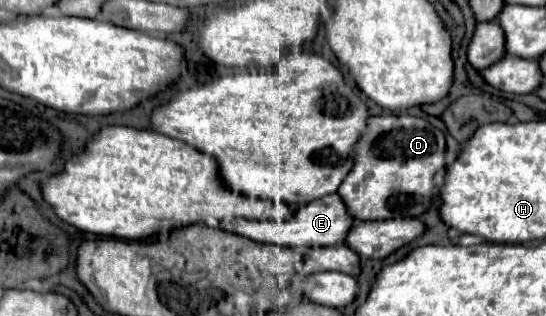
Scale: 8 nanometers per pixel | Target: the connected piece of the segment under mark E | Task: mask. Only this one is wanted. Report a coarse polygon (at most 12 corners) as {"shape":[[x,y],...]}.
{"shape":[[337,194],[285,222],[231,218],[219,228],[289,248],[341,244],[353,218]]}

